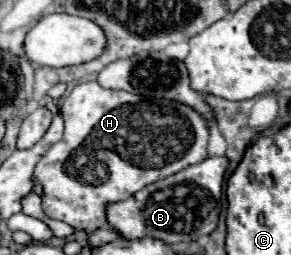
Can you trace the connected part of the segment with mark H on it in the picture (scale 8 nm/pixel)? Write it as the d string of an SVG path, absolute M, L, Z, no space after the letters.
M98 82L78 84L60 108L66 130L64 138L54 144L44 158L36 164L34 176L42 184L42 208L48 218L62 220L74 230L96 230L106 224L104 208L110 202L126 200L142 190L146 184L164 180L190 164L198 164L208 158L208 126L206 120L190 106L174 100L146 100L124 90L106 90Z

